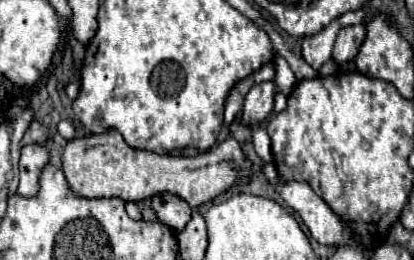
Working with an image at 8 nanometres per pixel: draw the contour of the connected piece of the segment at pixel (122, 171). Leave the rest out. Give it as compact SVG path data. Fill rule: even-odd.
M108 131L102 135L70 141L64 147L62 171L76 197L120 197L124 201L142 201L156 193L168 191L184 199L192 209L198 209L224 193L234 183L240 183L248 175L248 161L234 137L226 137L216 149L200 153L196 157L172 157L132 149L116 131Z

